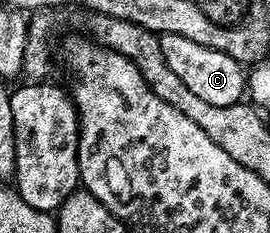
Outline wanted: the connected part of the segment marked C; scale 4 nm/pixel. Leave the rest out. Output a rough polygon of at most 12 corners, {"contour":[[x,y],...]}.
{"contour":[[184,31],[159,38],[166,67],[214,107],[241,104],[241,62]]}

